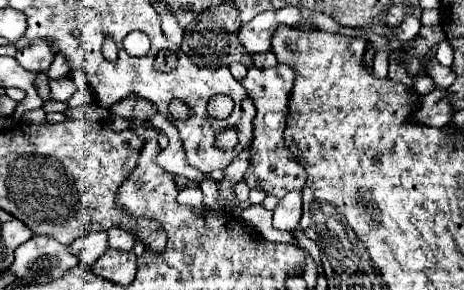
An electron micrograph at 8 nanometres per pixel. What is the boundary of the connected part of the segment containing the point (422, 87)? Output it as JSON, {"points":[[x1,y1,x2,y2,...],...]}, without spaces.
{"points":[[421,73,421,75,413,77,413,81,415,81,413,87,415,87,415,91,419,95,427,95,427,93,431,93,435,89,435,83,433,83,433,79,427,73]]}

